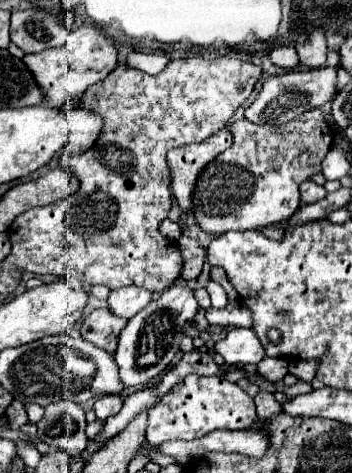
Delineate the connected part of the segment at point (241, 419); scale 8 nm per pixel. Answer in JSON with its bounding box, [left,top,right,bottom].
[146,374,254,448]

